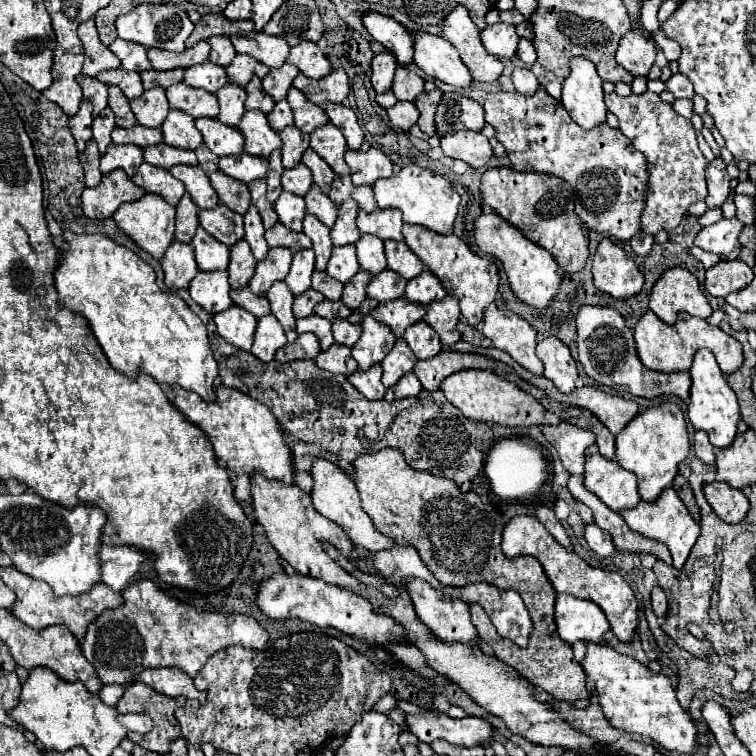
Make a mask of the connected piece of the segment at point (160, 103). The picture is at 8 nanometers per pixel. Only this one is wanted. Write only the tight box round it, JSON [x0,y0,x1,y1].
[130,88,170,128]

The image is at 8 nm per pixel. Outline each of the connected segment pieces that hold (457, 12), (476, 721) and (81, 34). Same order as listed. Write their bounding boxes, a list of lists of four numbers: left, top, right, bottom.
[[440,6,502,80],[406,714,494,748],[78,20,120,76]]

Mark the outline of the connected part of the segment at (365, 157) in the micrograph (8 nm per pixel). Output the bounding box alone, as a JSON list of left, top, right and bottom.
[346,148,392,186]

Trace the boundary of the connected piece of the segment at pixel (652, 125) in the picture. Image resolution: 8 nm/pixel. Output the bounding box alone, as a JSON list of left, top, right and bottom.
[606,92,708,234]

